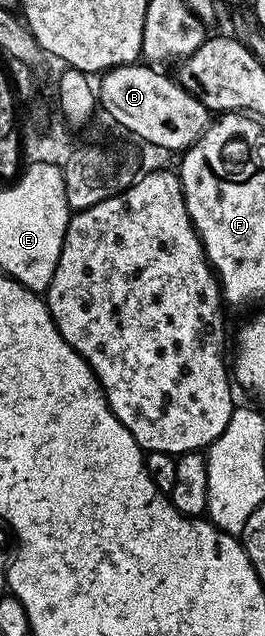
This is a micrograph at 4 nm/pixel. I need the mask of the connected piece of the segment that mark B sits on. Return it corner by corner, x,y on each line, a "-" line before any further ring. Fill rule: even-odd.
135,62
112,67
101,76
97,85
97,101
100,108
125,131
137,139
162,147
165,151
183,153
208,129
211,112
180,82
159,72
147,63

